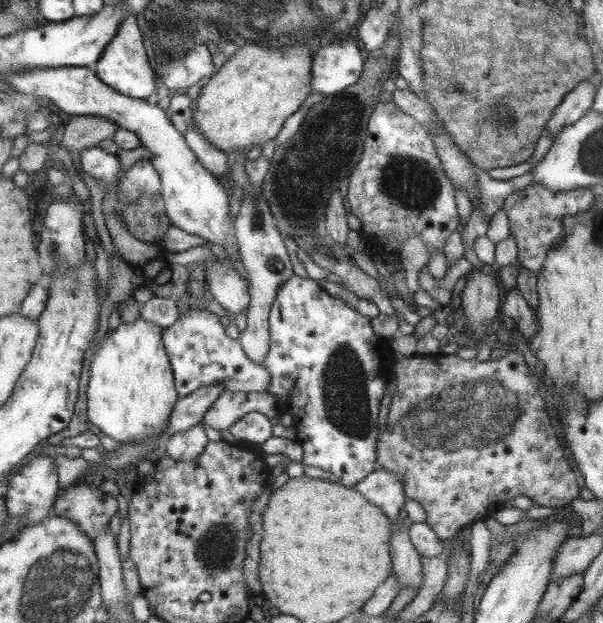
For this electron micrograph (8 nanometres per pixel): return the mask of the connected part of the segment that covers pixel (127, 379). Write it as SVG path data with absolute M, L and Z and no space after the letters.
M139 317L131 323L119 323L111 335L101 338L100 348L93 354L88 369L87 420L119 443L134 445L156 435L159 440L178 401L162 331L163 328Z

